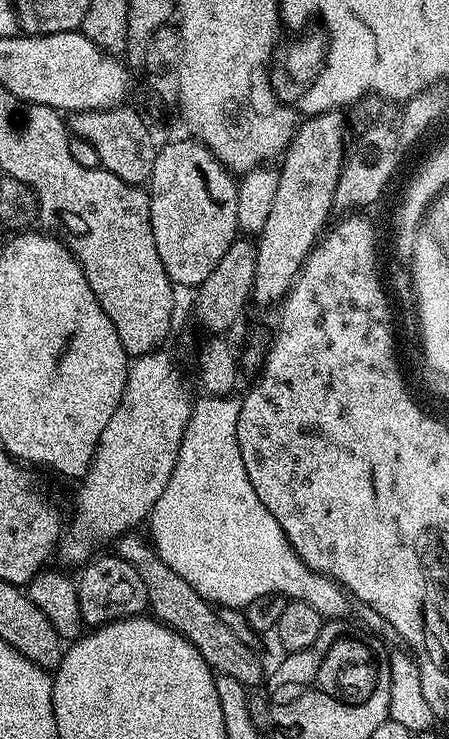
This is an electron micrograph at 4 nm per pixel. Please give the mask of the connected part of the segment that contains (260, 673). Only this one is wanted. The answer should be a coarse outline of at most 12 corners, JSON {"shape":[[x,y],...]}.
{"shape":[[145,535],[115,555],[138,570],[151,615],[182,634],[213,673],[247,688],[264,668]]}

